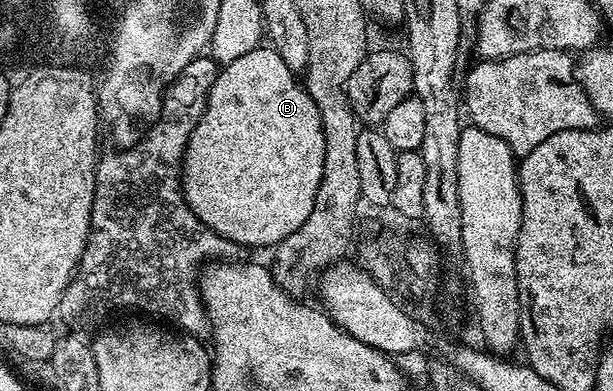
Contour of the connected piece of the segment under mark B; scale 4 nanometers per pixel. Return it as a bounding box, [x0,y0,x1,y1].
[182,45,326,249]

